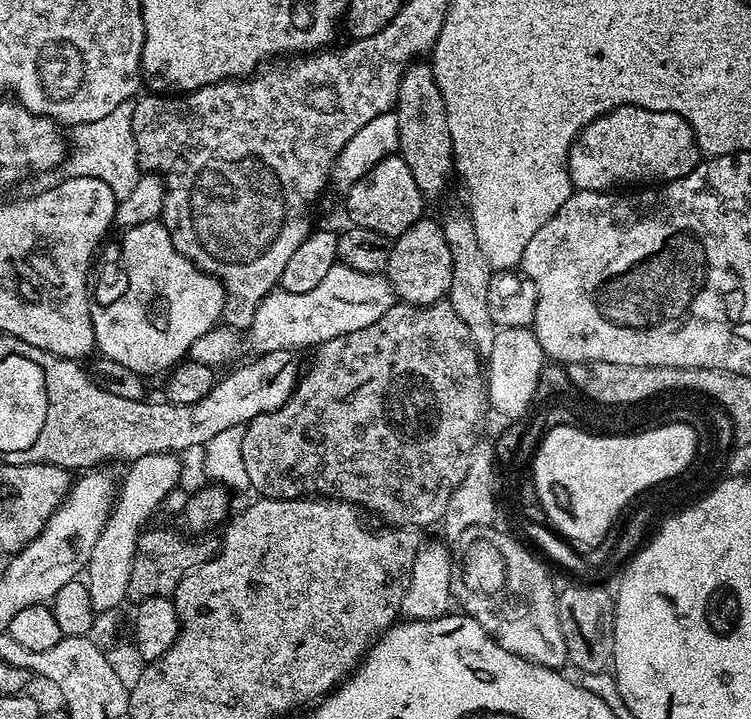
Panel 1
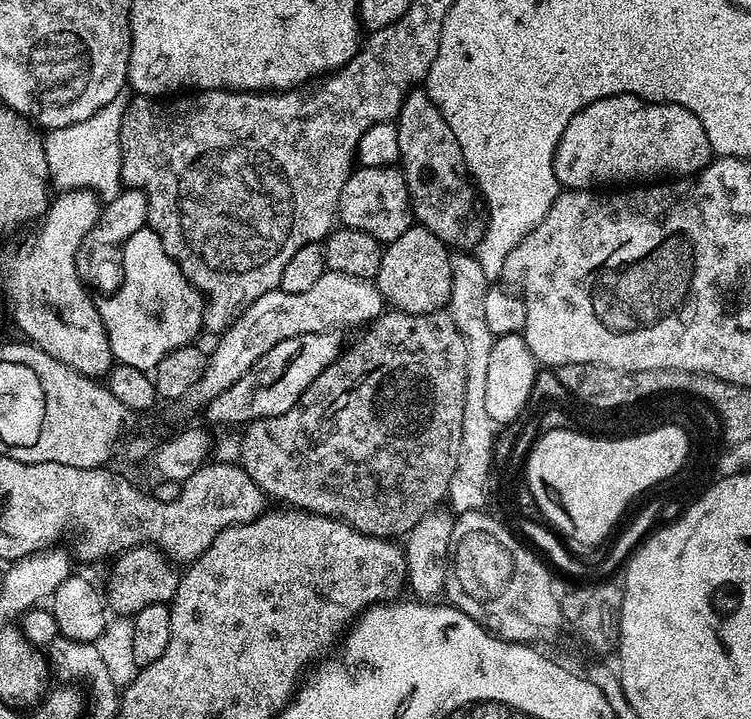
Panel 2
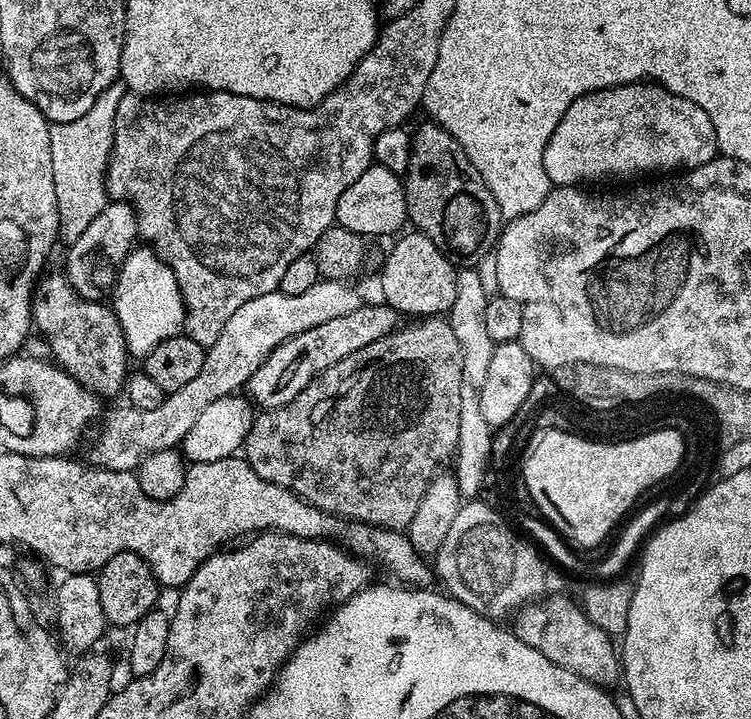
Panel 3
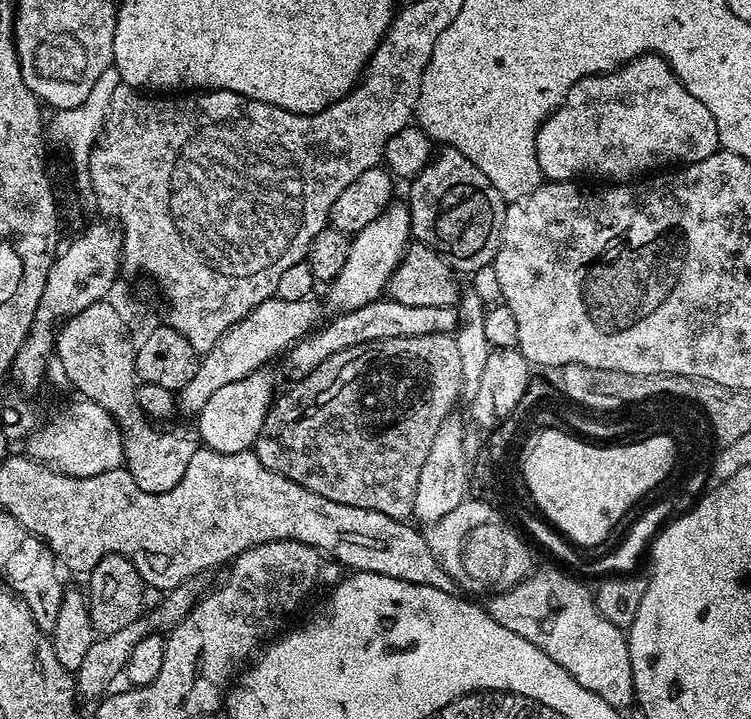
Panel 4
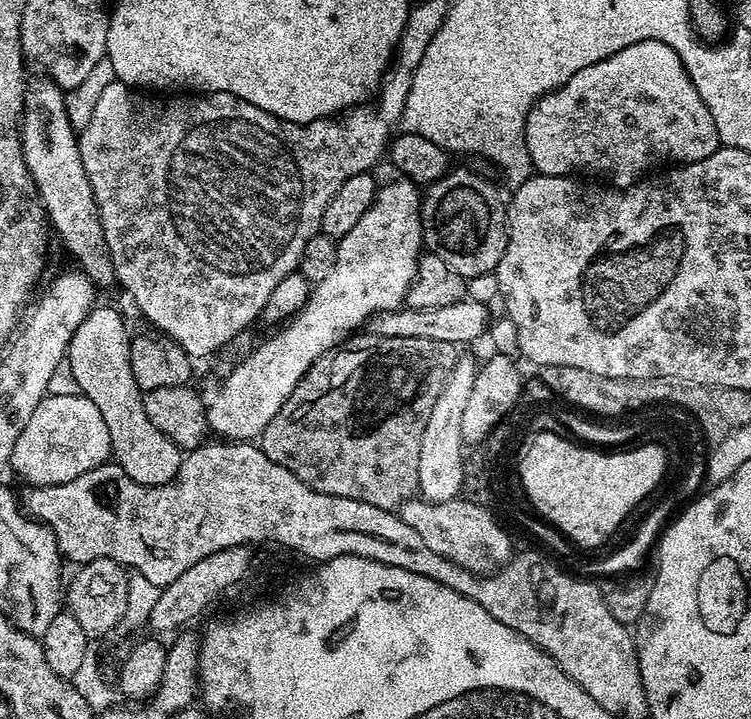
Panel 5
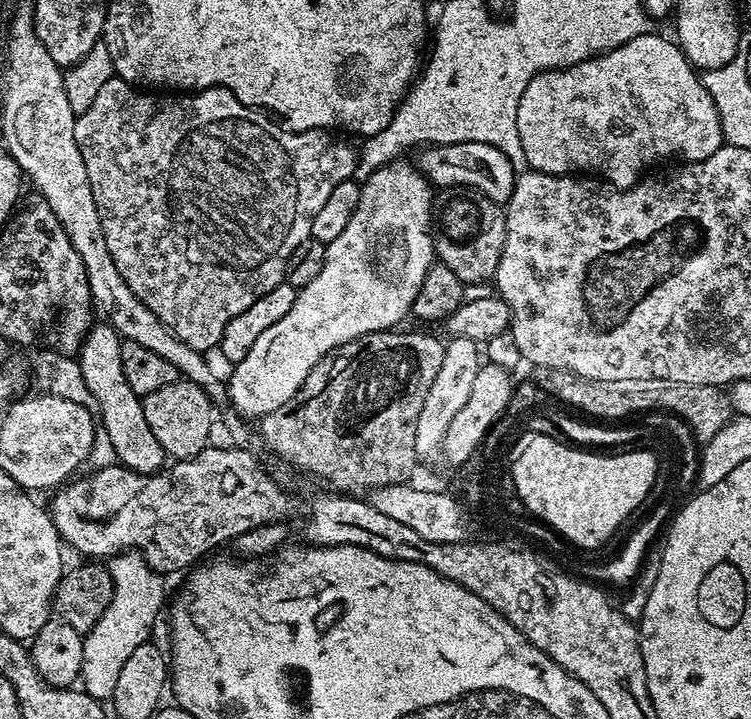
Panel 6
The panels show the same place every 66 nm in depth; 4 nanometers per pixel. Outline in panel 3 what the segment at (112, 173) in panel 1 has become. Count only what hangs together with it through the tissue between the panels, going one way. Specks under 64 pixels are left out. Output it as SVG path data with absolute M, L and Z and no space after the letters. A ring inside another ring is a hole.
M123 83L110 85L98 98L82 118L74 118L74 122L52 124L50 127L50 162L54 166L54 194L58 198L58 214L60 215L59 239L65 245L78 242L82 230L102 214L102 210L110 203L108 187L104 185L104 174L108 170L108 157L112 155L112 139L114 138L114 114L118 112L118 102L126 89Z

